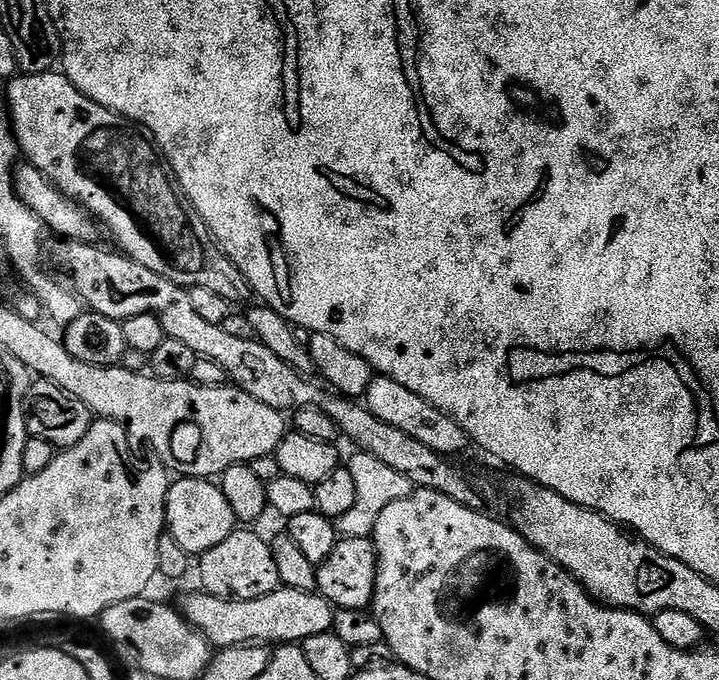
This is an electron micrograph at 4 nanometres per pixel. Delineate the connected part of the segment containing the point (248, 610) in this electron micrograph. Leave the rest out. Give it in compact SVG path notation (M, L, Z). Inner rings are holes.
M283 586L253 600L223 600L197 590L185 598L182 615L216 650L230 646L300 644L306 638L314 638L314 634L326 634L334 628L332 603L319 591L303 592Z

